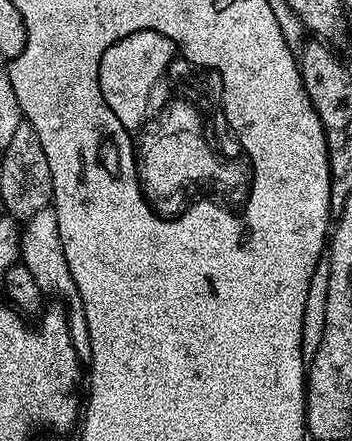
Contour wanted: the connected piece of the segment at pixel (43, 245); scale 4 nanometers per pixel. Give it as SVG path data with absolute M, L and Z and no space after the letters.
M51 206L42 208L29 219L23 220L20 233L20 259L26 269L36 278L41 292L45 296L53 295L61 304L68 303L66 314L68 316L68 332L76 350L76 357L81 361L92 358L90 349L90 333L86 325L86 313L80 300L78 289L74 285L74 277L70 273L70 265L66 265L66 253L62 249L62 237L58 233L58 217Z

